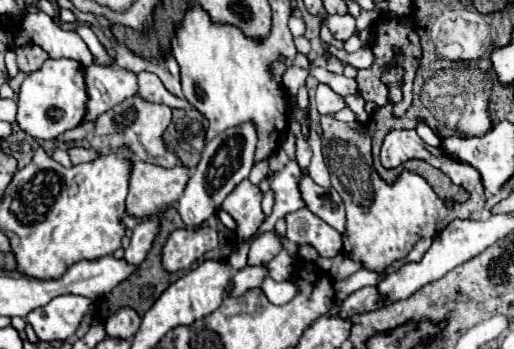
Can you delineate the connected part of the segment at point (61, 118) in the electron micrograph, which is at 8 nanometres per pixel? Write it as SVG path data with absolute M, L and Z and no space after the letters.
M51 58L37 72L27 74L23 80L17 102L17 122L25 134L37 140L53 140L61 132L71 130L83 122L87 100L83 66L71 58Z

